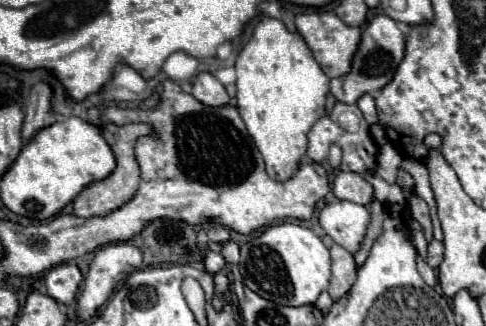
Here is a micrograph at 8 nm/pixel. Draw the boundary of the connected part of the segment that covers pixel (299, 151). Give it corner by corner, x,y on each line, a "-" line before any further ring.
263,18
235,62
237,110
249,136
259,148
271,180
285,182
295,176
307,152
307,134
325,114
329,78
319,68
303,38
291,34
281,20

